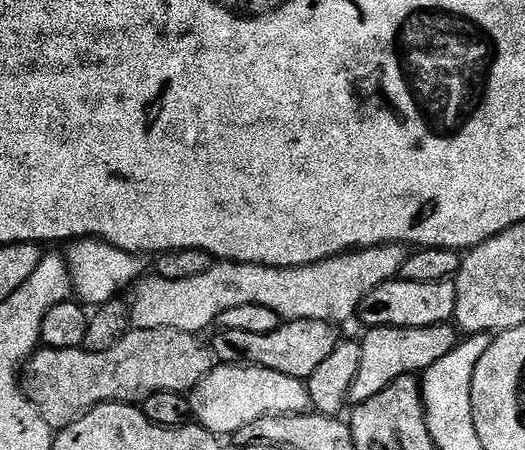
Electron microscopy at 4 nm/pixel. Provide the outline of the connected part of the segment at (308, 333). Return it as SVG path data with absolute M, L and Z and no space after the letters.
M286 320L267 334L247 334L244 330L226 328L214 331L213 334L211 352L220 363L250 364L267 370L279 370L279 374L287 374L287 378L306 382L343 338L342 329L338 325L314 320Z

